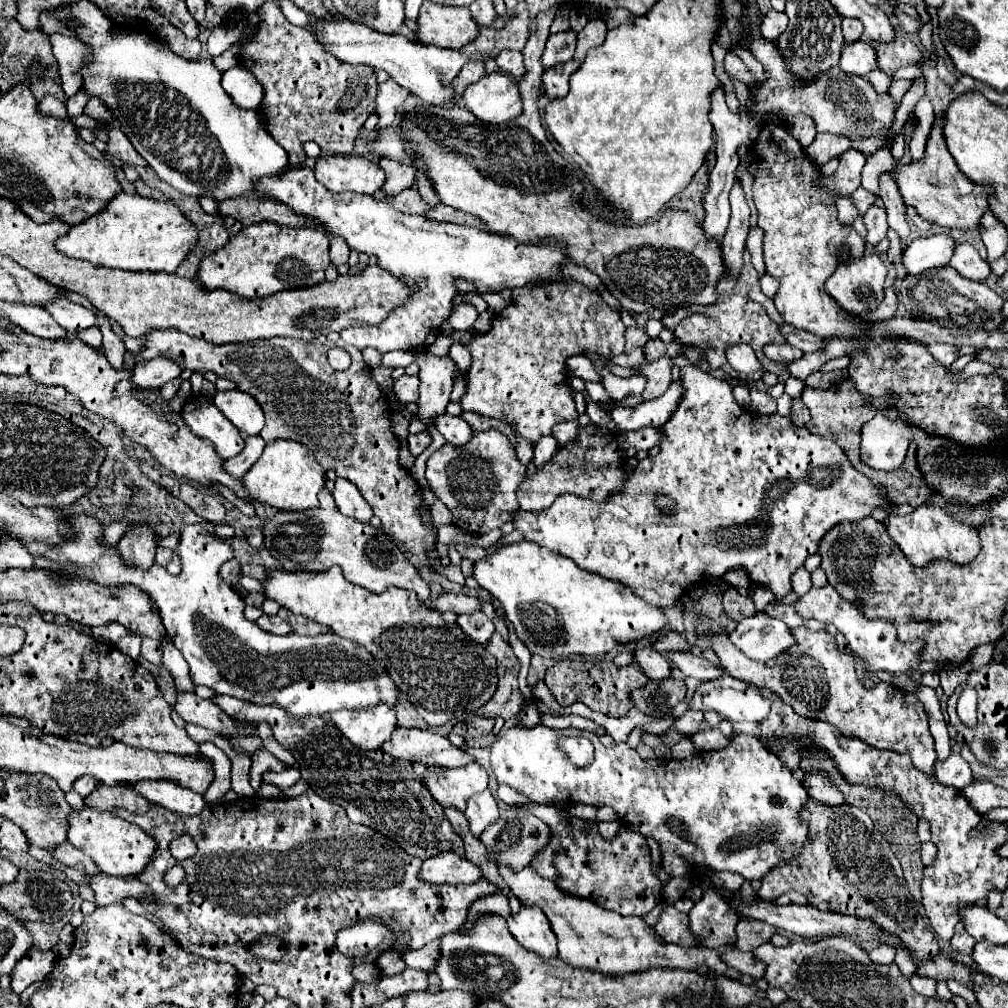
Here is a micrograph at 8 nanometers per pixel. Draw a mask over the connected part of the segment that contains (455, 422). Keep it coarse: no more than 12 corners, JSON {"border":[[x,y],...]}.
{"border":[[441,415],[437,431],[451,445],[465,445],[471,437],[471,425],[463,417]]}

